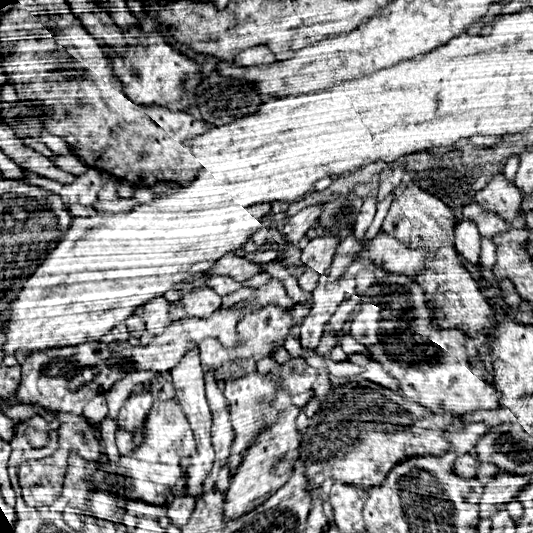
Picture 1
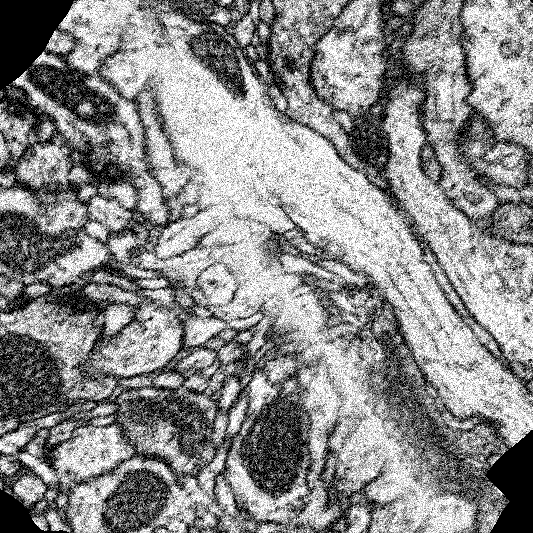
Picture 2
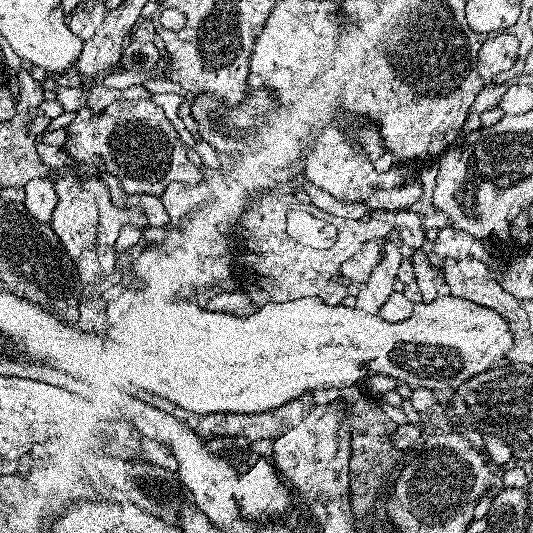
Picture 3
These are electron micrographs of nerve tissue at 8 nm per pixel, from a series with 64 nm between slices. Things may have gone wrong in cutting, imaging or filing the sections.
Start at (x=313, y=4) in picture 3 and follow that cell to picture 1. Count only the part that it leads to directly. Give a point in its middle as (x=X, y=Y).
(x=346, y=501)

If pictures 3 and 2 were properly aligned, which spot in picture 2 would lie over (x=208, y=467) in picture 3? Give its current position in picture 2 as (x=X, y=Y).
(x=395, y=137)

